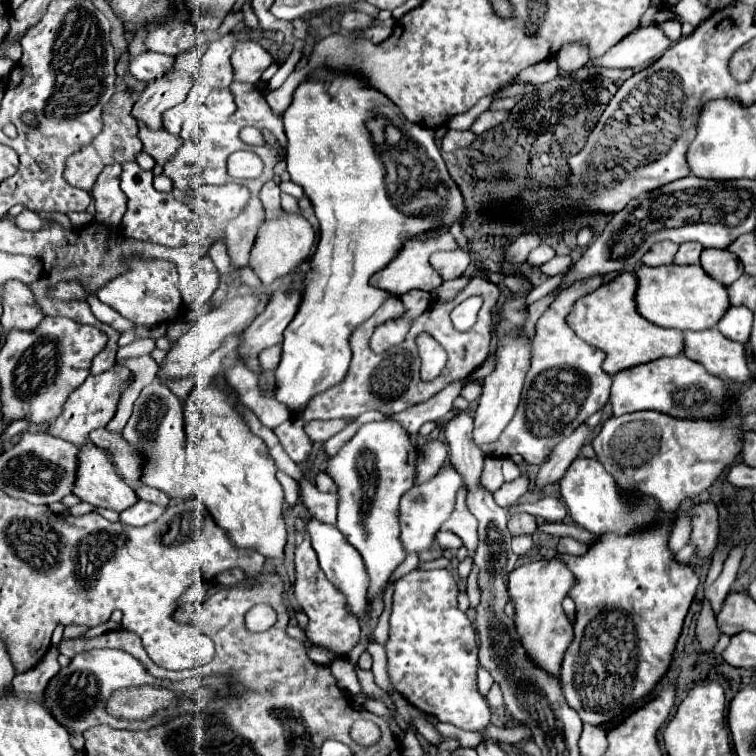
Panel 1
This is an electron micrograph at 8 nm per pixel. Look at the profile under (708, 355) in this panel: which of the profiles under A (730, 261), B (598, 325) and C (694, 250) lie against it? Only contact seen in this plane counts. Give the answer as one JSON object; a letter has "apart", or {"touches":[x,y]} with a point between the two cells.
{"A":"apart","B":{"touches":[682,343]},"C":"apart"}

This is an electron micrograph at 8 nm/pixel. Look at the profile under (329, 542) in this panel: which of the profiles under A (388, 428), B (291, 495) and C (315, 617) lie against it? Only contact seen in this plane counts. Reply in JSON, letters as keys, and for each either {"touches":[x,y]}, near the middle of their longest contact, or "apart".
{"A":{"touches":[362,559]},"B":"apart","C":{"touches":[327,577]}}

